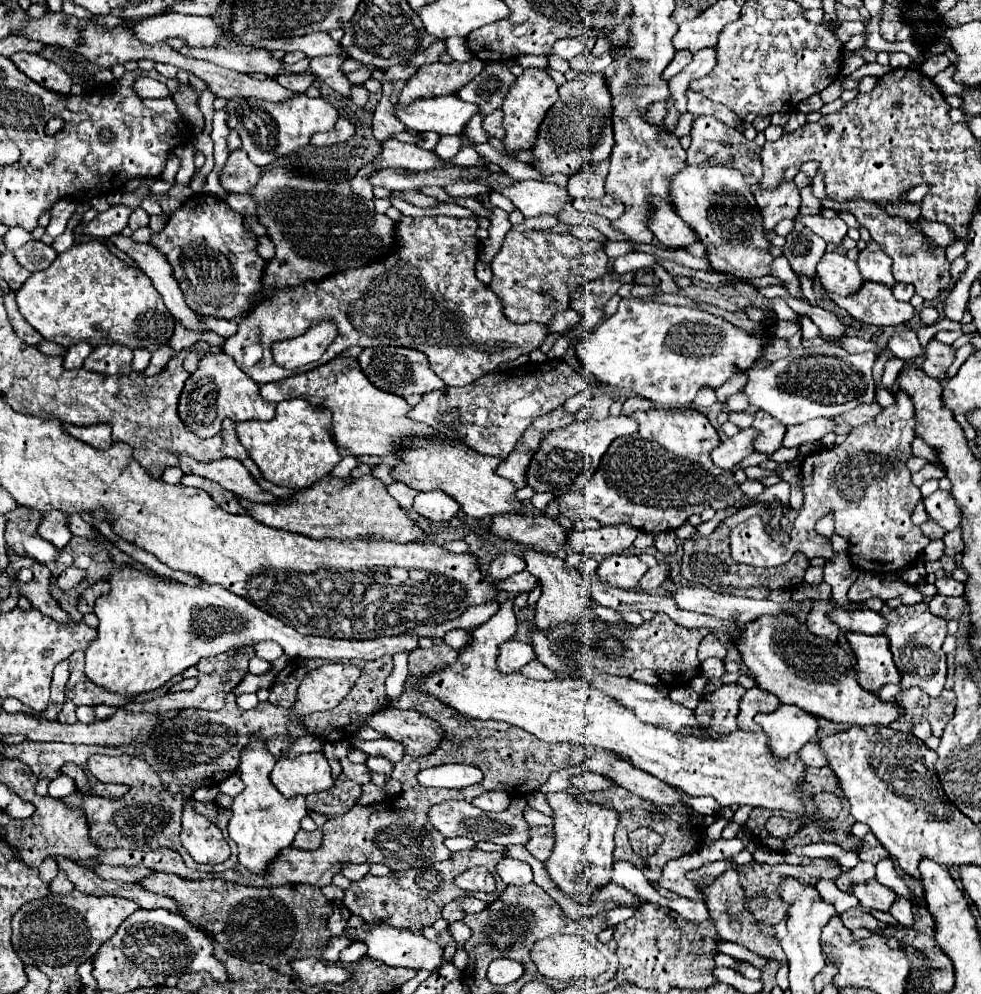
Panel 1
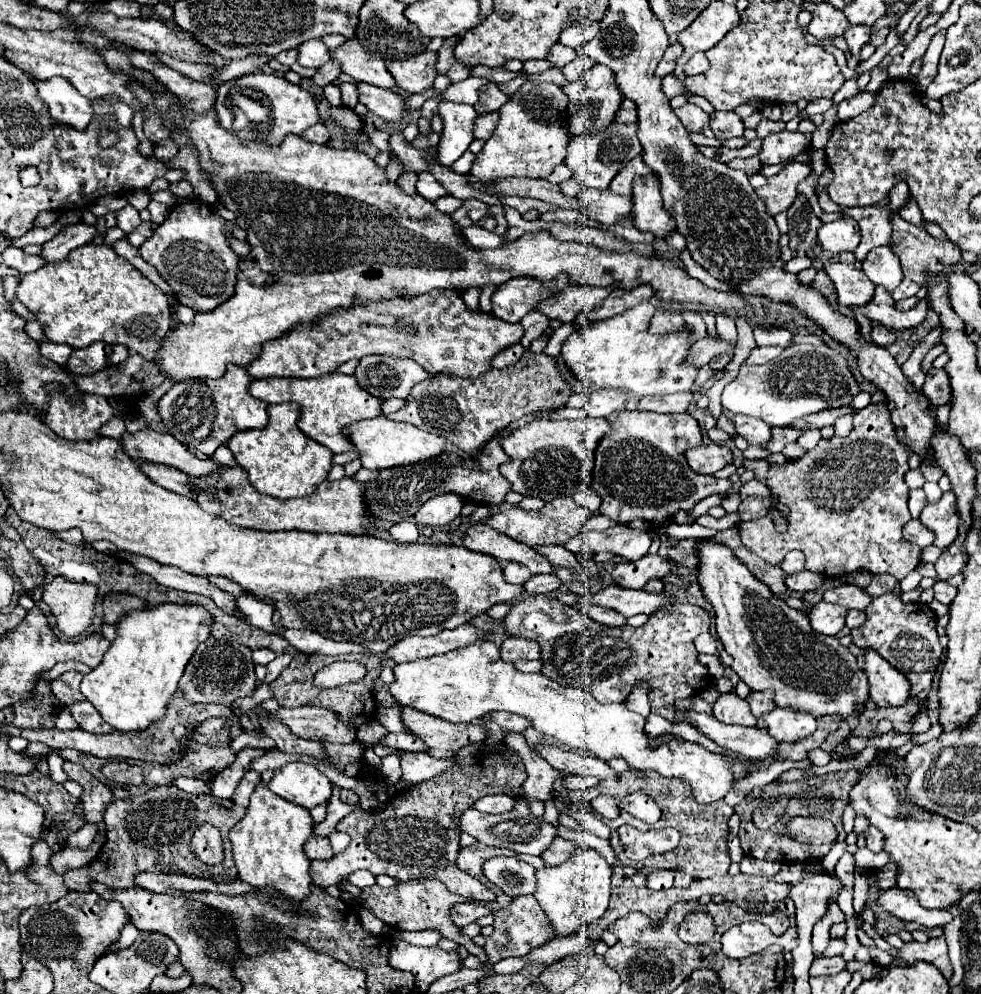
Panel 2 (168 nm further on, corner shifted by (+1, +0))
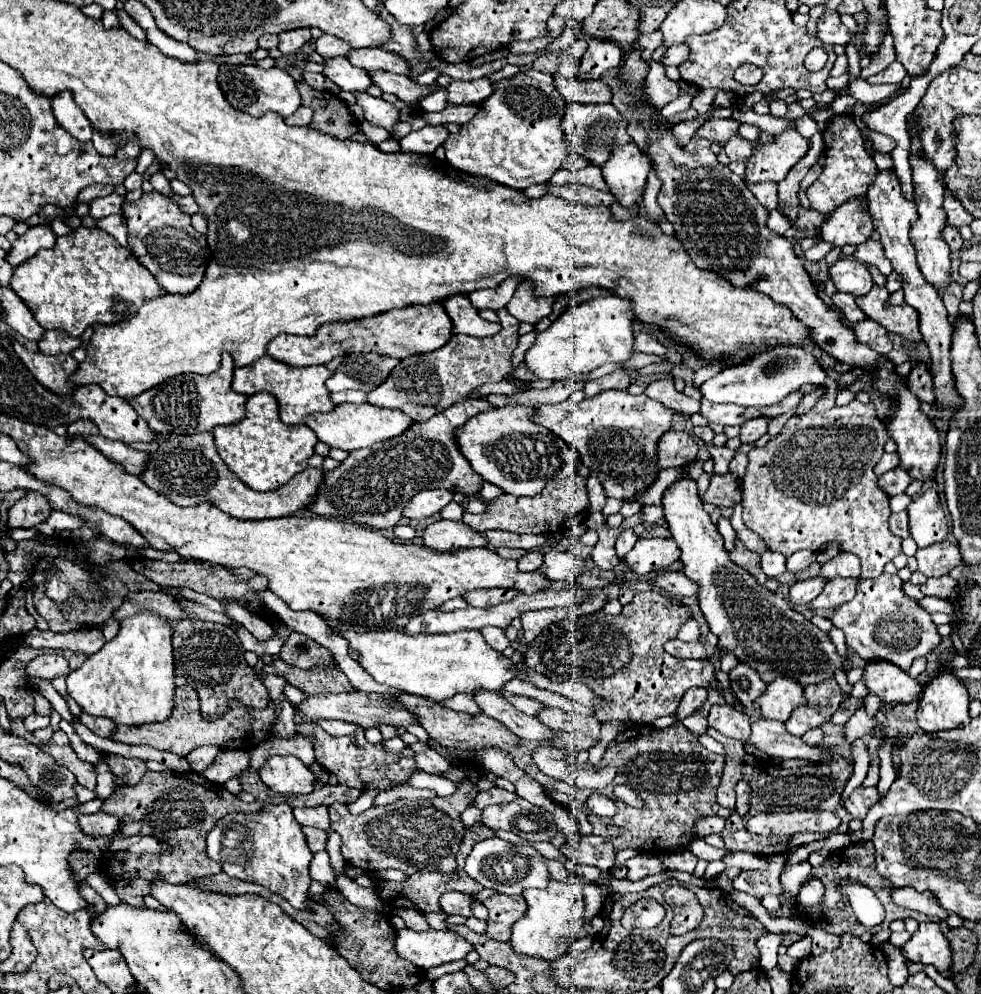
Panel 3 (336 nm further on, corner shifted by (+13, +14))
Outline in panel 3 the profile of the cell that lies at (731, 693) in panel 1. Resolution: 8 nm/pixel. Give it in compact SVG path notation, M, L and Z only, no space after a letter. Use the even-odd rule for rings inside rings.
M730 703L712 705L708 713L708 723L720 733L738 741L744 741L750 735L750 717Z

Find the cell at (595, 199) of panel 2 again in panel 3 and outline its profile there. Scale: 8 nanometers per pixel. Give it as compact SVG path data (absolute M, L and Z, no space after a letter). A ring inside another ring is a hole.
M588 165L586 169L576 171L576 173L572 175L572 179L574 179L576 183L588 185L588 187L594 187L594 189L600 189L600 191L608 191L608 185L606 185L606 181L604 181L604 177L602 177L602 173L600 173L600 167Z

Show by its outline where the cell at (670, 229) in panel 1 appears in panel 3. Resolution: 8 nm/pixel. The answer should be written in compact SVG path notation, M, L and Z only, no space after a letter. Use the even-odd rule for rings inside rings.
M630 141L628 145L612 151L612 157L604 163L602 173L618 203L622 207L634 207L642 201L650 169L650 159Z

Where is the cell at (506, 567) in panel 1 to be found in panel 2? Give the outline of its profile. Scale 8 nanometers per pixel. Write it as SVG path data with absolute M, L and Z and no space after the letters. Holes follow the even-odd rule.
M508 563L508 565L504 567L504 577L506 577L508 583L524 585L524 583L532 577L532 573L530 573L528 567L524 567L524 565L520 565L520 563Z

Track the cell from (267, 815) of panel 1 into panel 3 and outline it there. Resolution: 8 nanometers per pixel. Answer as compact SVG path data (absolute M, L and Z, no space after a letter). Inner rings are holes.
M288 803L264 805L260 813L230 813L214 825L206 841L208 857L222 863L222 871L230 877L258 883L282 895L296 909L306 907L310 889L308 865L312 851L308 849L300 823L294 819Z

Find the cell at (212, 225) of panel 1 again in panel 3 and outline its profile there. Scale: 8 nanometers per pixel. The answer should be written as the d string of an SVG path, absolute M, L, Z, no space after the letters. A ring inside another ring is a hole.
M152 191L148 195L144 193L134 203L126 201L122 215L128 225L128 245L132 247L138 261L156 277L160 287L166 293L180 295L196 291L206 275L210 249L206 237L192 227L190 215L184 213L174 199L158 191Z

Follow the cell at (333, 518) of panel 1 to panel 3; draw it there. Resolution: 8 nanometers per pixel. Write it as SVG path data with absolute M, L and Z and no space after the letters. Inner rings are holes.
M172 433L172 435L156 435L156 439L160 443L160 449L154 455L150 455L142 481L150 489L164 493L170 501L174 501L180 507L190 507L206 501L236 519L274 519L274 517L294 515L312 505L312 493L316 493L316 485L320 485L320 477L324 477L324 469L308 467L296 477L292 477L292 481L288 481L286 485L274 491L260 493L244 485L224 465L214 445L214 437L210 433L198 433L198 435Z

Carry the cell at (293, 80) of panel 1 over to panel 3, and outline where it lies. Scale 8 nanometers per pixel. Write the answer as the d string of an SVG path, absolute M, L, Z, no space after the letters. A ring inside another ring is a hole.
M322 35L318 41L316 41L316 53L322 55L324 59L326 57L340 57L340 55L348 55L350 53L350 45L338 37L332 37L332 35Z

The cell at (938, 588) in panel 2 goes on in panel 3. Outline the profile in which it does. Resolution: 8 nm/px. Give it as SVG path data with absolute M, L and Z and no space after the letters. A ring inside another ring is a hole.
M944 575L940 579L930 577L920 589L922 589L924 595L934 595L934 597L940 597L940 599L944 599L944 597L948 599L954 587L956 587L956 581L952 577L948 577L948 575Z

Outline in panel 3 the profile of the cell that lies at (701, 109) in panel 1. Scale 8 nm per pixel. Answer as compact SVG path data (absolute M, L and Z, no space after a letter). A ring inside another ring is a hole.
M710 117L700 129L698 129L698 135L708 139L708 141L720 141L720 143L726 143L732 135L736 135L738 131L738 121L734 121L732 117L730 119L720 119L720 117Z

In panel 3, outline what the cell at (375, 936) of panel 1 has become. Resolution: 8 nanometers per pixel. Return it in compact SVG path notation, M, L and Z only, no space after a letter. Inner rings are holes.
M400 929L394 945L398 957L414 963L418 969L430 969L442 963L464 959L472 945L464 941L458 933L446 929L430 929L426 933L416 933L412 929Z

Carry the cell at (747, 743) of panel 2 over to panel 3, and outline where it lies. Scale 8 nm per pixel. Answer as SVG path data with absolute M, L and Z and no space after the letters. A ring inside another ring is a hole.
M758 719L752 723L752 733L746 745L762 751L764 755L770 757L782 757L782 759L810 759L810 761L820 761L826 753L824 747L810 747L806 745L800 737L792 737L784 723L780 721L768 721L768 719Z

